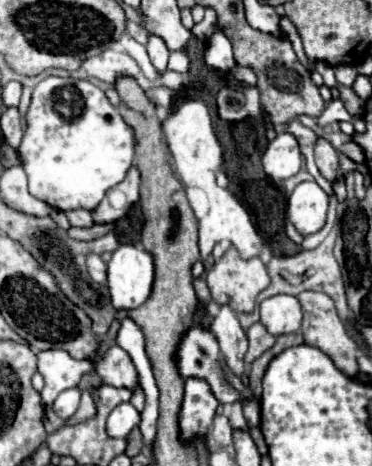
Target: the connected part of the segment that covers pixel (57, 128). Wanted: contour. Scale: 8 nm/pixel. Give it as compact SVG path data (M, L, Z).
M46 77L34 87L30 107L26 111L26 131L20 143L20 161L28 175L28 191L60 211L98 207L108 189L118 185L134 159L134 129L122 119L118 109L108 101L102 89L82 79Z

